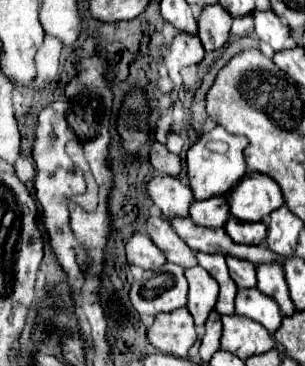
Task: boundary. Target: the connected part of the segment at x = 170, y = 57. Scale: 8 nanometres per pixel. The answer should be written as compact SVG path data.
M178 32L174 36L174 40L168 44L168 50L166 50L164 58L162 58L162 64L166 66L168 76L170 76L176 90L182 86L180 70L184 66L198 64L202 58L204 58L204 48L202 48L198 36L184 34L184 32Z

